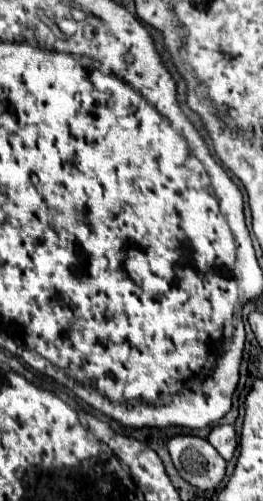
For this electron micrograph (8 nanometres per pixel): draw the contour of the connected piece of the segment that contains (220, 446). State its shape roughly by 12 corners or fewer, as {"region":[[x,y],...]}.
{"region":[[215,426],[207,440],[225,460],[237,446],[233,426]]}

